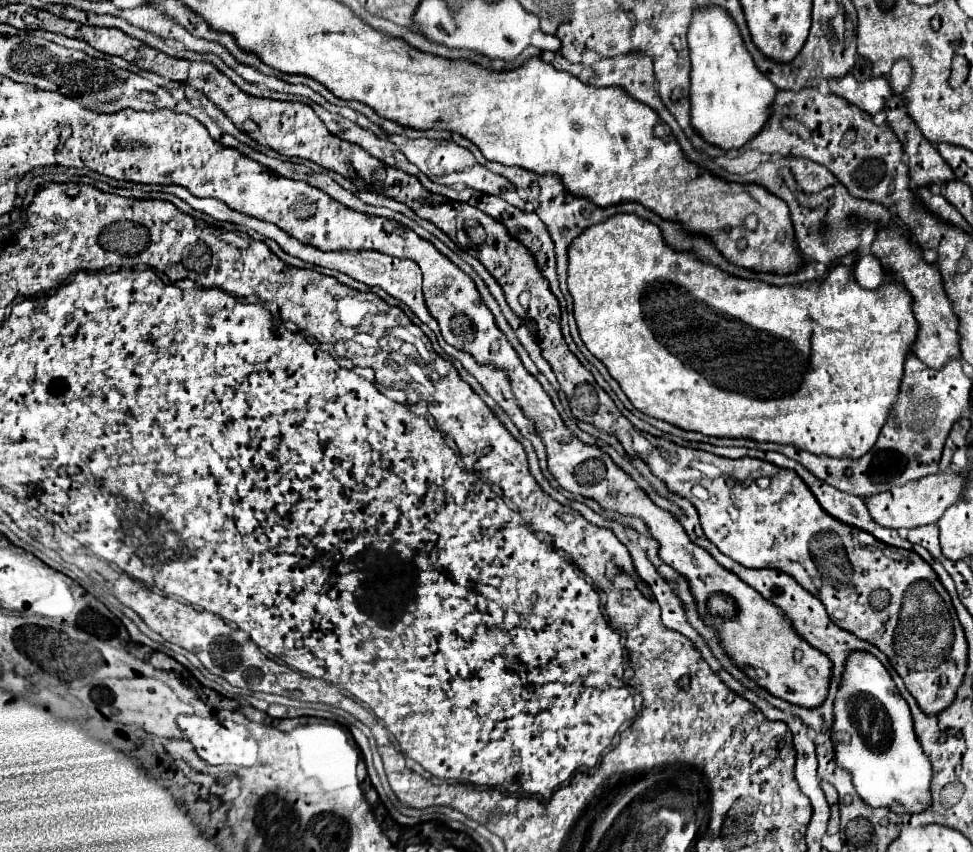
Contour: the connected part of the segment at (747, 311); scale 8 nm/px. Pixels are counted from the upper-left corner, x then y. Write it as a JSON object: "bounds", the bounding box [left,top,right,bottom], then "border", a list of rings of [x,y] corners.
{"bounds":[568,214,916,458],"border":[[[614,214],[610,216],[606,222],[602,224],[594,224],[590,228],[586,228],[578,238],[572,240],[570,248],[568,248],[568,292],[574,300],[574,318],[576,318],[576,324],[578,324],[578,330],[580,330],[580,338],[582,342],[586,344],[586,348],[608,368],[610,376],[620,384],[620,388],[624,390],[624,394],[630,398],[630,402],[634,404],[634,408],[638,408],[640,412],[648,414],[648,416],[654,416],[654,418],[660,418],[668,424],[674,424],[682,430],[692,430],[692,432],[702,432],[706,436],[726,436],[726,438],[750,438],[750,440],[758,440],[758,442],[776,442],[776,444],[794,444],[798,446],[800,450],[806,450],[806,452],[812,452],[812,454],[830,454],[830,456],[836,456],[836,458],[842,458],[842,456],[848,456],[848,458],[860,458],[864,456],[876,442],[886,418],[888,418],[888,410],[890,406],[896,402],[896,396],[898,396],[898,390],[900,390],[900,378],[902,378],[902,370],[904,370],[904,360],[906,356],[910,354],[910,342],[914,340],[914,330],[916,330],[916,322],[914,322],[914,314],[910,314],[910,298],[906,298],[906,290],[890,290],[890,286],[886,286],[886,282],[878,288],[878,290],[864,290],[856,284],[854,276],[852,276],[852,266],[836,266],[830,270],[830,274],[826,276],[826,280],[820,280],[820,282],[810,282],[810,284],[802,284],[802,286],[768,286],[764,282],[754,282],[754,280],[740,280],[740,278],[730,278],[726,272],[722,272],[720,268],[716,266],[708,266],[708,264],[702,264],[698,262],[692,254],[688,252],[674,252],[672,248],[668,248],[664,242],[662,242],[662,232],[656,224],[644,220],[644,218],[638,218],[634,214]]]}

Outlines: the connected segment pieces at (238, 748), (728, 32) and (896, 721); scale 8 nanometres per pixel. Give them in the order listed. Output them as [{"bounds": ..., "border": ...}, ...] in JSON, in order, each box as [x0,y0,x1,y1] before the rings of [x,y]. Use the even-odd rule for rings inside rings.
[{"bounds":[178,716,258,766],"border":[[[180,716],[178,726],[184,736],[194,744],[198,756],[208,762],[210,766],[234,764],[234,766],[254,766],[258,760],[258,742],[242,724],[234,724],[226,720],[226,726],[220,724],[216,718],[200,718],[200,716]]]},{"bounds":[688,6,778,150],"border":[[[710,6],[710,10],[694,10],[688,30],[690,44],[690,122],[692,128],[712,146],[734,150],[748,144],[762,132],[772,116],[774,96],[778,88],[758,74],[750,52],[746,50],[738,26],[730,22],[726,10]]]},{"bounds":[832,652,932,814],"border":[[[854,652],[848,656],[842,686],[836,696],[832,738],[838,766],[850,770],[858,796],[870,808],[918,814],[932,804],[932,762],[916,738],[908,702],[900,696],[882,662],[868,652]]]}]

